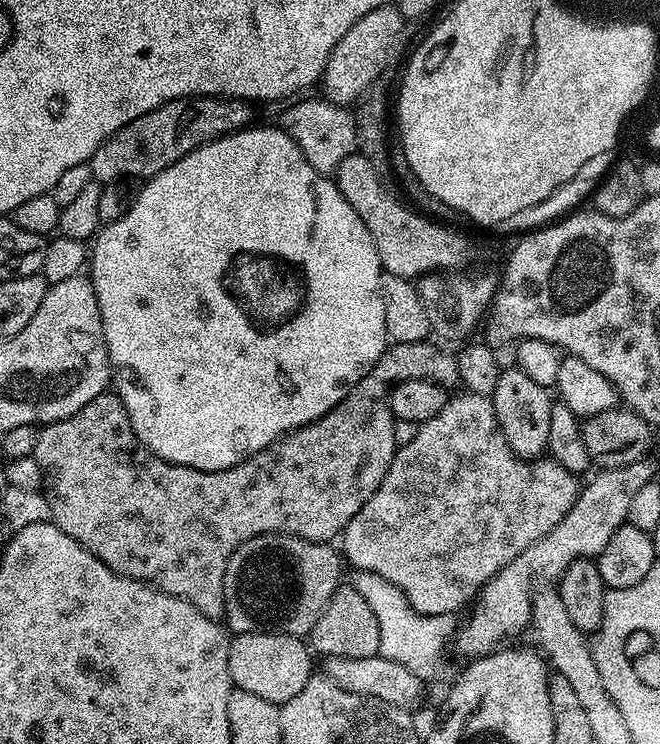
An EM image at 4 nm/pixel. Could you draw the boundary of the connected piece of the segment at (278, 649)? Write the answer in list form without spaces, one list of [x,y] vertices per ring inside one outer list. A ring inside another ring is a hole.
[[[238,632],[228,642],[228,669],[235,687],[246,690],[246,694],[254,694],[258,698],[266,698],[266,702],[283,706],[294,698],[294,694],[302,691],[302,686],[314,675],[312,668],[313,653],[309,645],[299,636],[287,636],[285,632]]]

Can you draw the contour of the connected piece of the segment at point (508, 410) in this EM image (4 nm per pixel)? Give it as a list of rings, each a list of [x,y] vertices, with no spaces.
[[[515,366],[505,367],[490,397],[498,426],[516,456],[540,458],[545,455],[550,438],[550,410],[554,403],[549,389],[543,388],[530,374]]]

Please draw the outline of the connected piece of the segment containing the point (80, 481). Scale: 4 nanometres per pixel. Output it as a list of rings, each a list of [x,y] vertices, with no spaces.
[[[431,339],[422,342],[389,343],[388,347],[384,349],[384,353],[378,358],[376,365],[348,391],[346,398],[342,398],[342,402],[338,402],[338,406],[334,406],[314,422],[310,422],[286,436],[281,436],[273,444],[258,450],[253,456],[247,456],[242,462],[238,462],[226,470],[214,470],[213,472],[198,470],[181,464],[172,464],[168,460],[162,459],[161,456],[156,456],[134,434],[134,426],[130,426],[126,406],[121,402],[115,391],[109,390],[98,394],[98,398],[94,398],[94,402],[86,402],[86,406],[82,406],[82,410],[78,410],[78,414],[74,414],[70,418],[55,420],[52,424],[45,424],[37,431],[36,445],[32,455],[35,456],[44,475],[42,491],[50,506],[51,523],[59,526],[66,534],[70,534],[70,538],[78,541],[90,554],[94,554],[94,558],[98,558],[107,568],[114,570],[119,576],[128,576],[131,580],[141,580],[144,584],[151,584],[159,592],[165,592],[190,602],[190,606],[194,606],[202,614],[206,614],[206,618],[217,622],[223,621],[226,566],[230,562],[234,550],[238,550],[238,546],[250,542],[250,538],[255,536],[267,536],[269,534],[295,534],[317,542],[335,541],[335,536],[337,539],[343,533],[344,527],[350,522],[350,518],[354,518],[354,514],[358,514],[358,510],[362,510],[364,503],[378,490],[382,478],[386,478],[386,470],[390,470],[390,462],[396,457],[398,447],[396,442],[396,420],[388,405],[390,386],[399,381],[413,378],[433,380],[435,384],[441,384],[446,390],[452,390],[452,387],[457,387],[460,384],[455,355],[451,351],[448,353],[446,349],[439,348],[438,345],[432,343]]]

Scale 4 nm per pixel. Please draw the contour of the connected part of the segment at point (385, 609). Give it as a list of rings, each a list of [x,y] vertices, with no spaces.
[[[373,572],[355,573],[356,577],[350,580],[351,587],[366,598],[370,610],[374,610],[374,618],[378,618],[378,634],[380,635],[380,655],[390,658],[390,662],[399,662],[406,666],[406,670],[418,674],[420,679],[428,682],[430,678],[444,664],[444,651],[450,648],[458,631],[458,620],[452,614],[438,614],[424,616],[410,606],[406,594],[398,590],[386,578]]]

